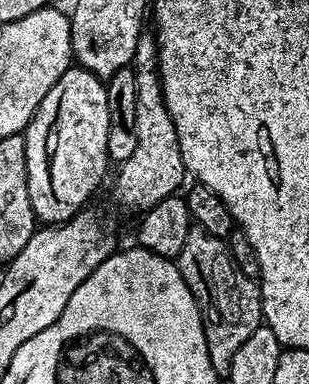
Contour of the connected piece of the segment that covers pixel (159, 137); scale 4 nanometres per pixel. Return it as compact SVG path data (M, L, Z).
M143 32L138 37L132 69L136 80L136 149L117 167L114 198L126 210L145 212L168 195L178 194L188 175L176 124L164 105L162 82L158 79L158 44L153 33Z

